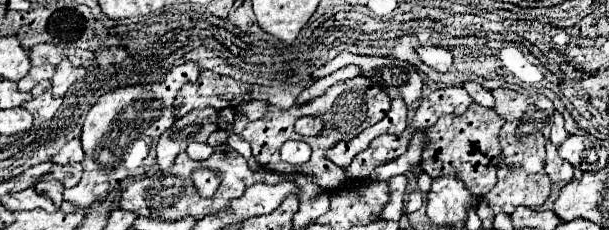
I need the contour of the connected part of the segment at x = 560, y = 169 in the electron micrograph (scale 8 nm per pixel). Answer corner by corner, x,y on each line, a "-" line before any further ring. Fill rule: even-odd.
551,141
545,143
545,149
547,149
547,165
545,165
545,171
551,177
551,181
555,181
555,183
557,181
571,181
573,175
575,175
575,169
557,155
557,147

